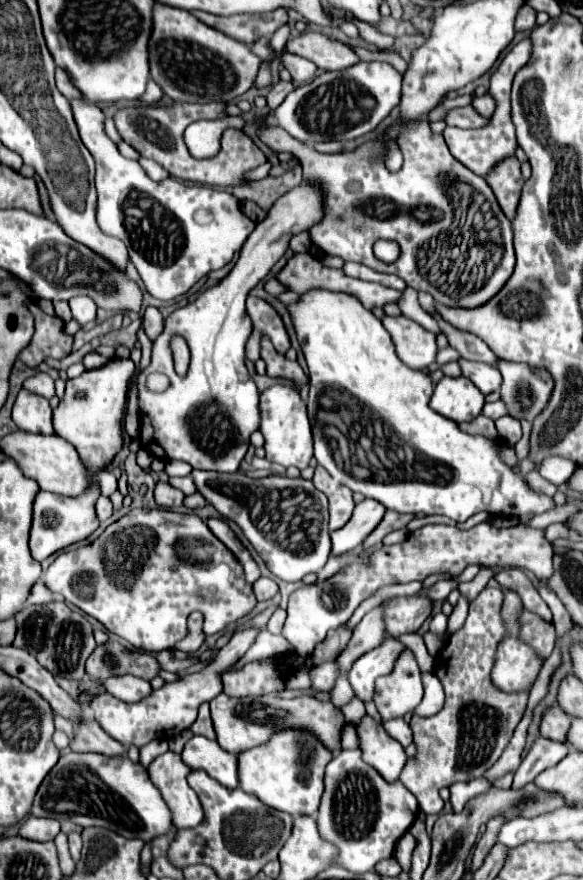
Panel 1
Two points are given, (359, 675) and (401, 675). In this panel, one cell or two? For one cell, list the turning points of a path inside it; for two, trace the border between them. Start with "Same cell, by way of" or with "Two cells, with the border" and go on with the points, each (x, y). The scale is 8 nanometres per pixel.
Two cells, with the border (373, 701), (374, 682), (380, 676), (390, 674), (394, 669), (395, 661), (398, 661), (403, 649), (407, 649)

